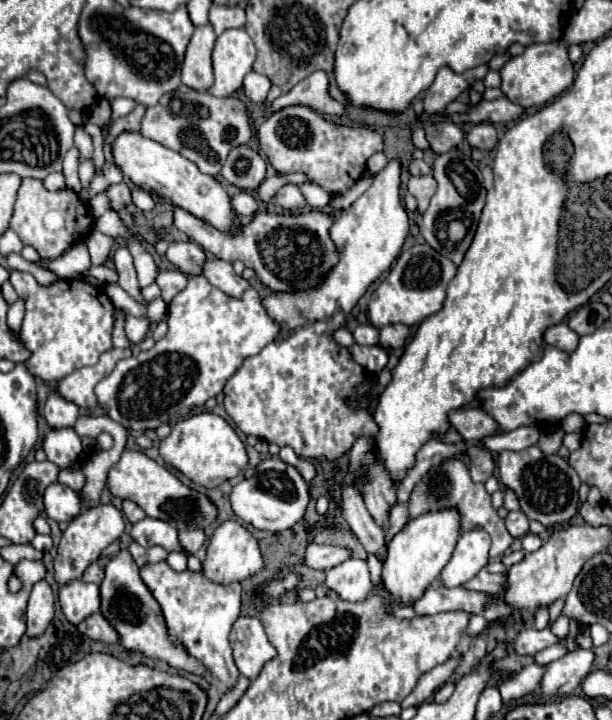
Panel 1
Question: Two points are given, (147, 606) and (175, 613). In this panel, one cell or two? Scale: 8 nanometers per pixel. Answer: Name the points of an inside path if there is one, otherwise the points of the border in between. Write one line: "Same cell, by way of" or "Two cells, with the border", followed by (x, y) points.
Two cells, with the border (139, 568), (142, 581), (144, 581), (146, 587), (152, 592), (154, 599), (158, 601), (162, 608), (170, 639), (173, 642), (182, 642), (188, 651)

